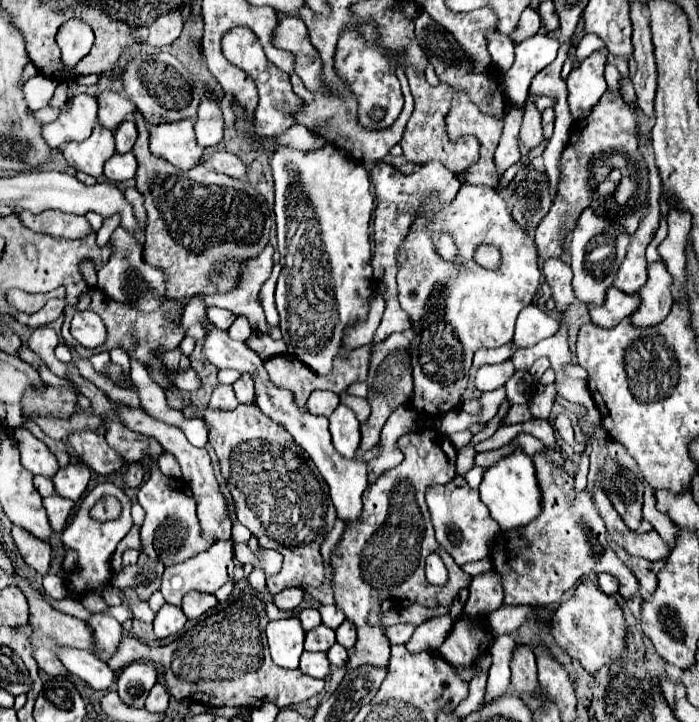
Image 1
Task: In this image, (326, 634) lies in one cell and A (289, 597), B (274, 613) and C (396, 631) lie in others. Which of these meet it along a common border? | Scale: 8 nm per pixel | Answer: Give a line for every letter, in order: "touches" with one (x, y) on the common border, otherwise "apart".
A: apart
B: apart
C: apart

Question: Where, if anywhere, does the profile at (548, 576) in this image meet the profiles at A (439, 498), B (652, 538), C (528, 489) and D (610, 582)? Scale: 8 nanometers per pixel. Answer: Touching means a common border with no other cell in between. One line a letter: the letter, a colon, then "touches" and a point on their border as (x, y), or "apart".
A: touches (494, 543)
B: touches (601, 518)
C: touches (541, 500)
D: touches (614, 575)

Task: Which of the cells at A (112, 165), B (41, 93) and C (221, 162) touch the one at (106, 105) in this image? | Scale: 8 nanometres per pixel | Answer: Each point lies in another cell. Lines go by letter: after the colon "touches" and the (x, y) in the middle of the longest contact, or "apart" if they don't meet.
A: apart
B: apart
C: apart

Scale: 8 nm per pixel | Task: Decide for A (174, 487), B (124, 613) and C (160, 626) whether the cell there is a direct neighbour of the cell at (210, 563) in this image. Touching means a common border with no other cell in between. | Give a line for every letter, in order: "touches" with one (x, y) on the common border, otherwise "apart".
A: touches (190, 557)
B: apart
C: touches (173, 605)

